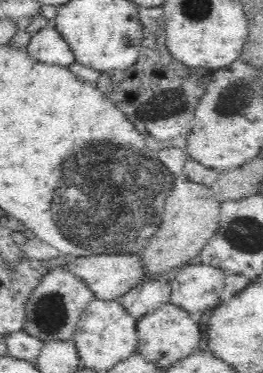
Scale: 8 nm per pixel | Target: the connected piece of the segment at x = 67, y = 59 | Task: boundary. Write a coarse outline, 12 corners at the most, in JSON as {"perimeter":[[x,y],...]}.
{"perimeter":[[56,27],[34,33],[27,49],[32,58],[68,67],[74,49]]}

